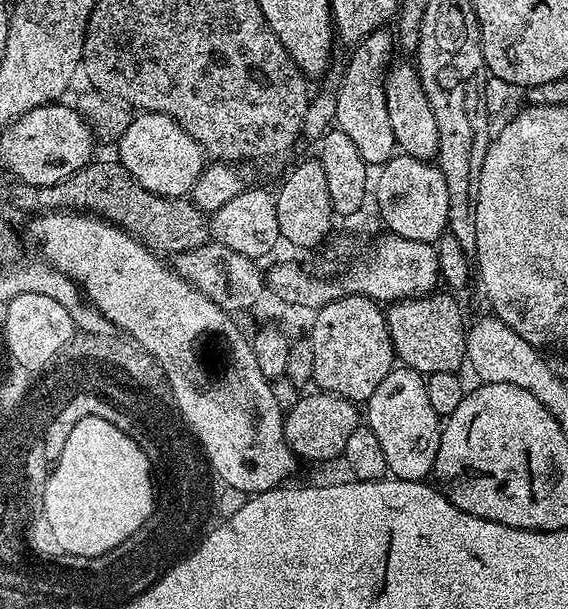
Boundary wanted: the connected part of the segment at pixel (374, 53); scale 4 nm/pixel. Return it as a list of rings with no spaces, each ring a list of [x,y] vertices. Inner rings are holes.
[[[386,27],[373,30],[360,44],[350,49],[347,69],[339,80],[339,93],[335,96],[334,123],[357,146],[361,158],[369,166],[382,166],[396,155],[393,126],[389,126],[389,106],[385,106],[387,73],[393,63],[391,51],[397,48],[396,37]]]

